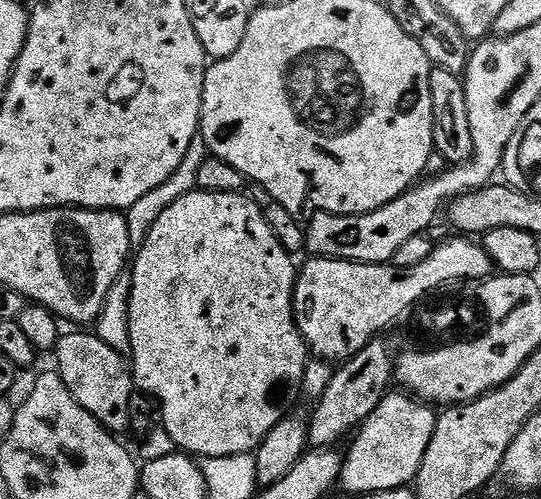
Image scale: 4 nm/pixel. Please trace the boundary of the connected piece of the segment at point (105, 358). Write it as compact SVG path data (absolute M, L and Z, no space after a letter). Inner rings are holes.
M64 333L57 342L56 371L73 398L113 434L125 431L131 422L131 394L135 383L126 359L96 333Z

